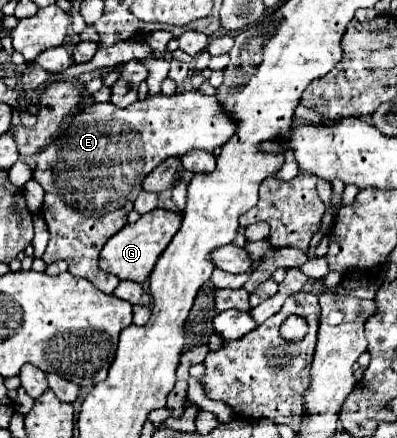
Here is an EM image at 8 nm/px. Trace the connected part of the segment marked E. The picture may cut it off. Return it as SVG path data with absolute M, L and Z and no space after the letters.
M194 89L174 93L170 97L156 95L144 101L136 101L126 109L120 109L112 103L94 103L86 107L68 125L64 125L60 135L42 153L38 153L36 159L34 179L46 191L42 215L50 231L50 241L42 255L42 261L54 263L64 259L68 261L68 271L72 275L92 281L104 293L112 293L120 279L100 269L98 255L104 243L126 225L126 215L132 211L132 203L142 191L144 177L166 157L182 157L192 149L212 153L216 147L224 145L236 133L236 127L236 119L224 111L216 95L204 95L202 91Z

